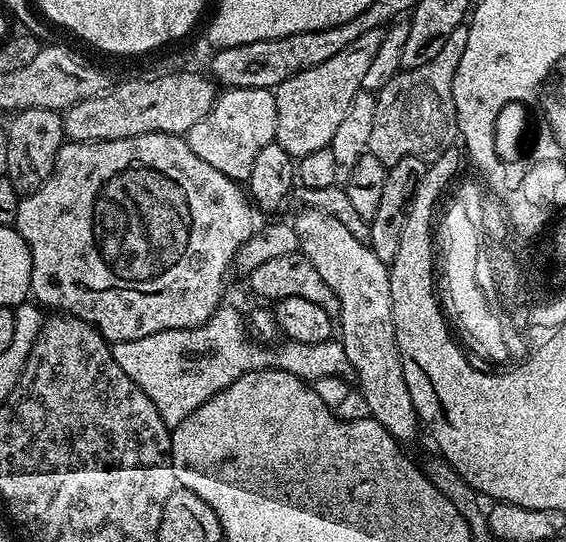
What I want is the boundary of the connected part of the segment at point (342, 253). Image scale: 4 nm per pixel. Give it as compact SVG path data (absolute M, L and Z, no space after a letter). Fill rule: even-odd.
M320 207L302 208L303 212L293 219L299 238L299 251L304 259L307 259L317 273L321 273L321 278L325 280L325 285L337 293L339 302L339 313L337 323L343 326L341 342L347 360L351 362L353 375L359 378L357 391L363 394L363 403L368 407L370 418L375 419L380 425L400 441L406 441L414 437L421 431L421 420L415 411L415 406L409 393L409 385L405 385L405 369L403 368L403 358L397 345L397 333L393 325L393 297L391 296L391 272L388 264L377 257L377 253L371 251L370 246L364 240L358 239L337 219L330 215L328 211L323 211Z

